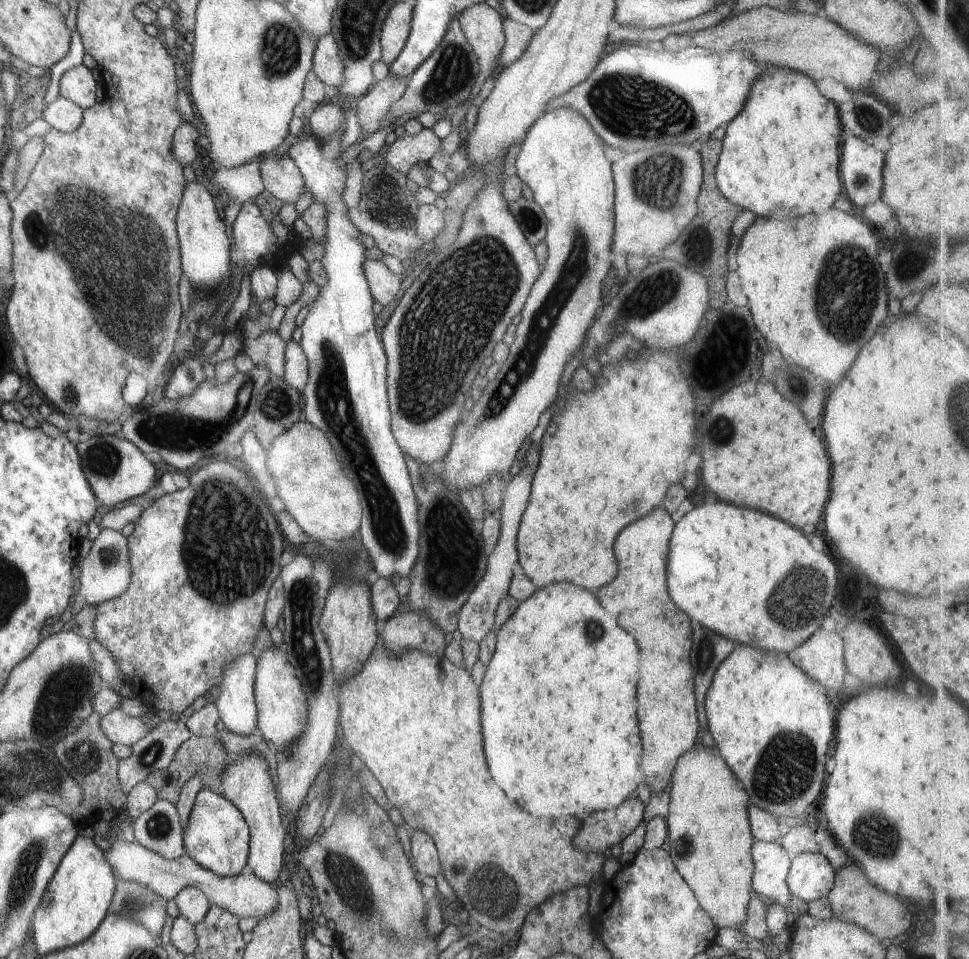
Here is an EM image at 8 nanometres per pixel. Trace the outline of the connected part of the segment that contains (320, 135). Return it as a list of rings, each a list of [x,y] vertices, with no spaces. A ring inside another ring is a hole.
[[[337,101],[319,104],[313,109],[307,122],[315,137],[315,140],[323,145],[331,138],[336,138],[339,134],[341,123],[346,119],[347,114],[343,114],[341,104]]]

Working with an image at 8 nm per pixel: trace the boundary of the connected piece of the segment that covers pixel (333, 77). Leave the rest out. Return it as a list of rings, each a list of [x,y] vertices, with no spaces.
[[[330,34],[320,36],[316,40],[311,69],[323,84],[335,88],[341,86],[343,64],[337,54],[337,44]]]

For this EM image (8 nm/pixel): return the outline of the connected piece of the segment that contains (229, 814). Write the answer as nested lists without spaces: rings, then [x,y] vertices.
[[[210,787],[197,791],[182,834],[184,854],[217,876],[235,876],[246,864],[249,846],[247,823],[238,808]]]

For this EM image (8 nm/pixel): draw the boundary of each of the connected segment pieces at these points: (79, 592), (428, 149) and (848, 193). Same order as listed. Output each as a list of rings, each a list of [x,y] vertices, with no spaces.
[[[100,529],[97,537],[91,542],[87,554],[76,557],[76,565],[79,567],[79,577],[75,580],[77,587],[73,594],[72,613],[76,613],[84,606],[96,606],[111,600],[129,586],[131,570],[129,570],[126,537],[111,529]]]
[[[423,127],[413,136],[404,132],[386,147],[385,162],[391,168],[396,168],[397,172],[406,174],[416,163],[427,162],[438,153],[441,149],[440,143],[441,139],[428,128]]]
[[[848,136],[842,138],[840,143],[840,161],[838,164],[838,171],[840,181],[842,182],[843,195],[855,206],[865,206],[867,202],[873,202],[879,198],[879,188],[881,188],[881,166],[883,166],[884,154],[873,148],[868,140],[856,136]]]

